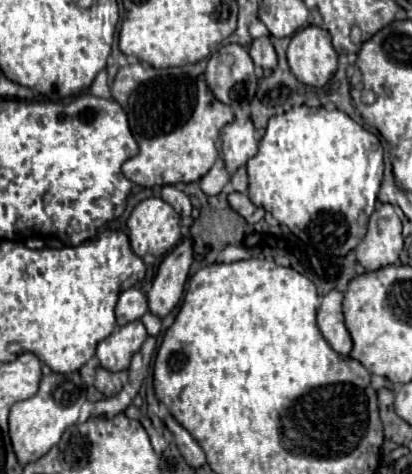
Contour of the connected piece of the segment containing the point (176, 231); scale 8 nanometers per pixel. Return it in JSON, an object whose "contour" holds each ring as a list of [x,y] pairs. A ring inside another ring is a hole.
{"contour":[[[147,198],[127,220],[131,248],[137,256],[165,256],[181,240],[181,216],[161,198]]]}

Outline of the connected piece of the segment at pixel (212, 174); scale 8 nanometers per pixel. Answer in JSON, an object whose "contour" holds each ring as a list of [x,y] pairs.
{"contour":[[[219,158],[213,168],[201,178],[201,190],[207,194],[207,196],[217,196],[229,182],[229,172],[225,168],[225,162]]]}

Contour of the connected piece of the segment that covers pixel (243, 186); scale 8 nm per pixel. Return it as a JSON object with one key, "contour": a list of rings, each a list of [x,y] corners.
{"contour":[[[241,166],[233,176],[231,176],[231,188],[235,192],[247,192],[247,172],[245,172],[245,166]]]}

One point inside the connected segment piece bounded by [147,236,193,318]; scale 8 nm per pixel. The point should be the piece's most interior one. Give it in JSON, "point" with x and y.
{"point":[167,289]}

